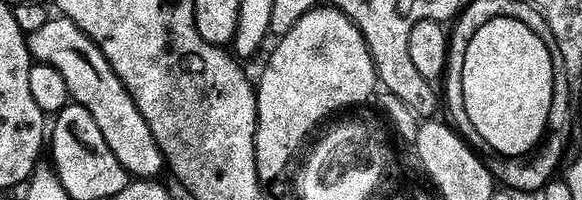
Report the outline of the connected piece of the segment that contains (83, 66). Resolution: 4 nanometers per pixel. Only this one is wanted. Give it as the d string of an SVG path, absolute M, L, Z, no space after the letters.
M50 16L42 28L35 29L26 36L28 51L36 62L50 64L50 68L58 68L62 80L66 80L69 99L75 105L86 108L90 116L94 116L94 124L98 124L98 132L102 132L102 140L110 144L110 152L122 164L122 168L132 178L155 179L161 169L165 169L164 153L158 148L150 128L144 117L138 112L134 100L122 84L122 80L110 68L106 56L74 24L74 20L63 16Z

